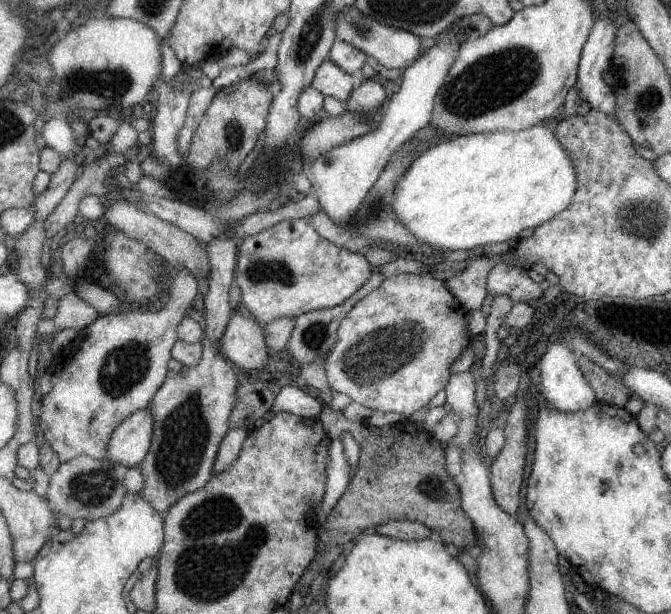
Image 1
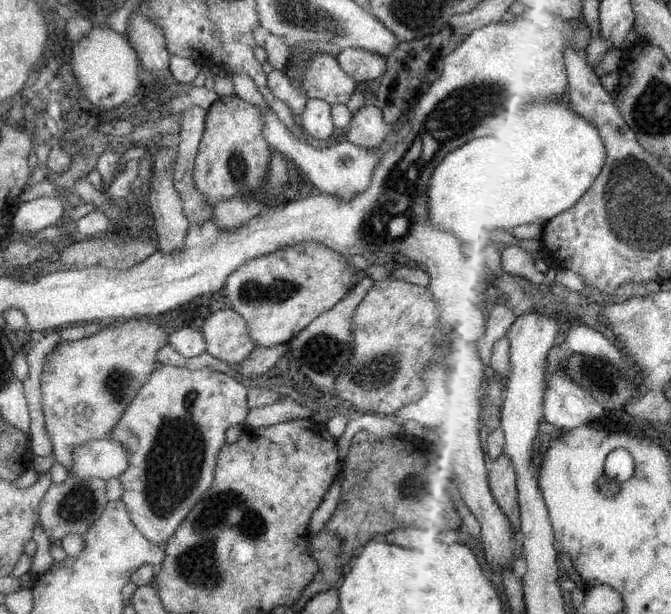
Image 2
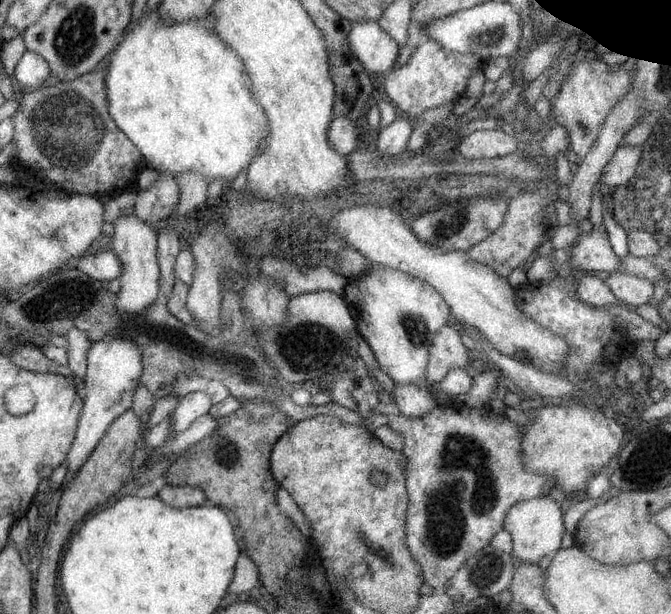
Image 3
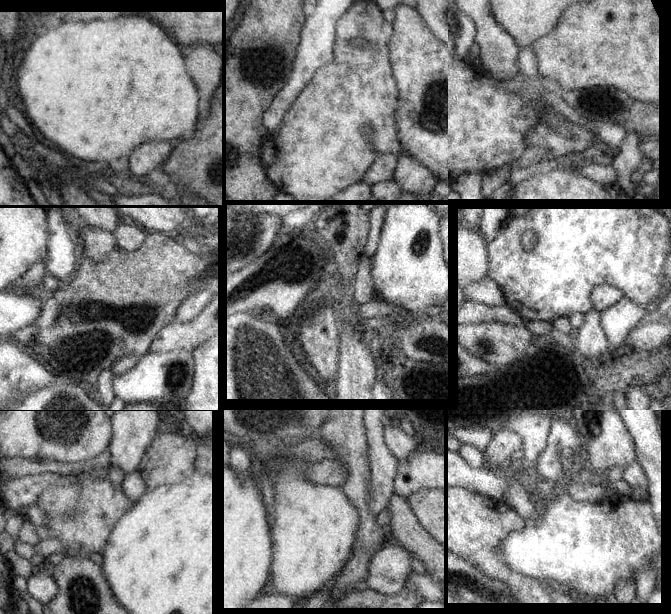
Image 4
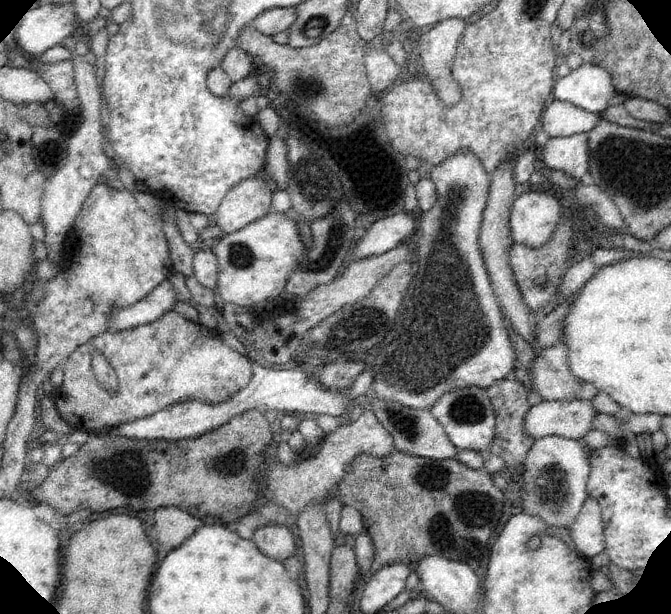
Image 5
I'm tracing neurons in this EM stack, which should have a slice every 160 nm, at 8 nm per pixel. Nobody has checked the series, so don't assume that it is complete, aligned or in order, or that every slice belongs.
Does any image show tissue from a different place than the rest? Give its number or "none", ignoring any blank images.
none

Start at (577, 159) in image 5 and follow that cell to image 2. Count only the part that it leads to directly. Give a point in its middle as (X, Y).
(363, 66)

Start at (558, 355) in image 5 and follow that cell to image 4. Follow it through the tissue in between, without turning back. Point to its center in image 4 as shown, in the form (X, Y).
(170, 458)

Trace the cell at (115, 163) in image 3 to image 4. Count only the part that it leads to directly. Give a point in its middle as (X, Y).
(82, 513)

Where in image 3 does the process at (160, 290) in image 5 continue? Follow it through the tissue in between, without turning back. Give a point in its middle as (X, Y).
(412, 400)

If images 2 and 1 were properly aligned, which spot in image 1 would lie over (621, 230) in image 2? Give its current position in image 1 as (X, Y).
(619, 234)

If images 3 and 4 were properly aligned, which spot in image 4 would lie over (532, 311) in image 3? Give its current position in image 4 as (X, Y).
(541, 284)

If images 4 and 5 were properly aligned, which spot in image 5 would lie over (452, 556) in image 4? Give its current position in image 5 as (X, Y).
(521, 85)

